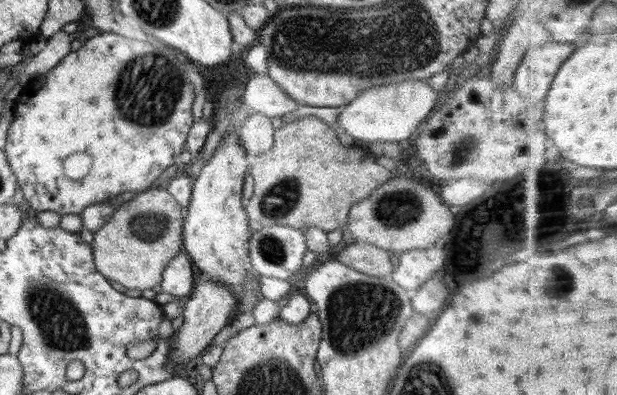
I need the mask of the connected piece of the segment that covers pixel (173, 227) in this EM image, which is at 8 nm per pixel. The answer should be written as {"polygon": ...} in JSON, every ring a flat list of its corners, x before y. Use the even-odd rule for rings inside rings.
{"polygon":[[156,184,113,211,108,222,93,233,94,240,91,242,93,261,96,270,108,280,119,282,127,289,140,291,152,289,158,286,162,280,162,273,169,263,181,250,183,250,183,226,185,218,182,216,182,206,174,199,163,184]]}

